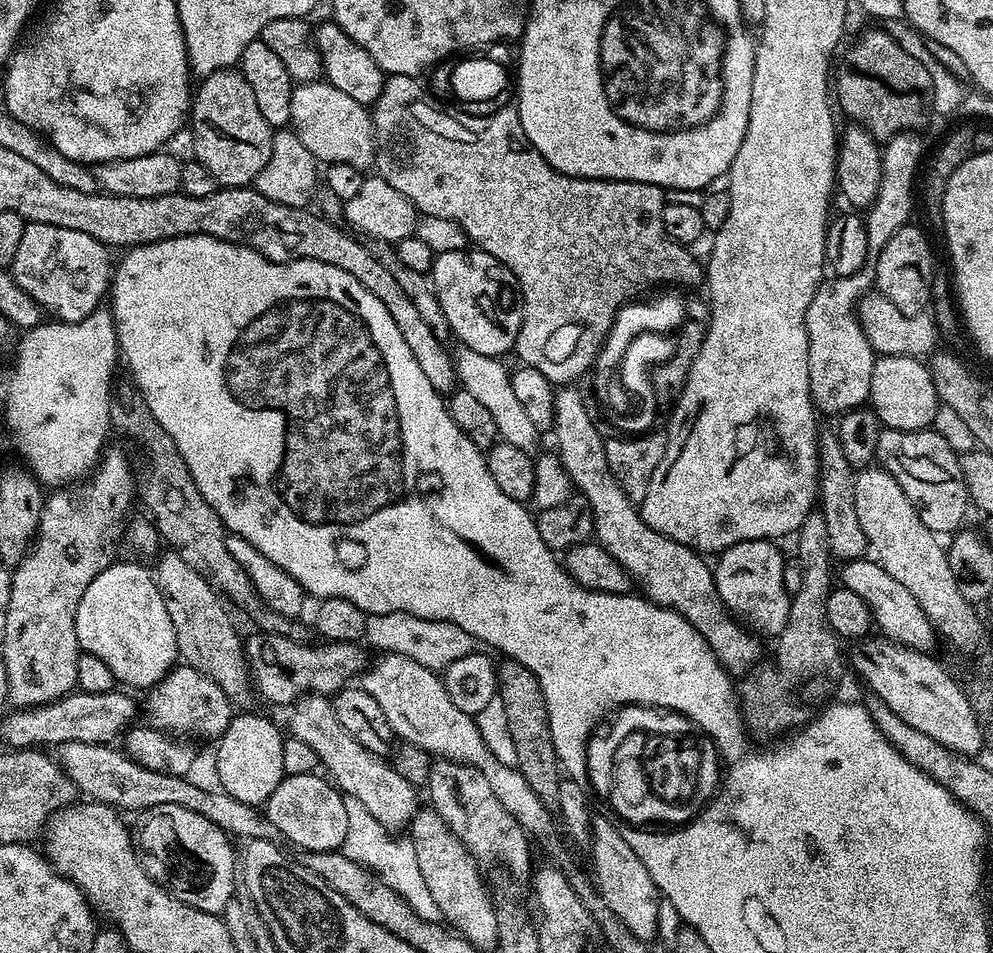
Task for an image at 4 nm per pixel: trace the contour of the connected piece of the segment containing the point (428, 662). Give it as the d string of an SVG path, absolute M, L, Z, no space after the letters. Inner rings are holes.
M386 612L383 615L371 613L367 615L366 630L364 631L365 641L369 641L374 647L383 653L400 654L412 659L418 664L435 672L445 669L450 663L464 656L473 653L476 641L473 636L466 633L459 634L459 628L449 620L424 620L416 615L406 614L405 612Z

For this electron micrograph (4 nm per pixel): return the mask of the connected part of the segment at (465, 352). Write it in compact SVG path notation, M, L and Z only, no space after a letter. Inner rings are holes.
M463 346L457 347L457 349L457 352L454 352L454 363L459 387L463 391L474 394L474 398L478 398L478 402L482 406L486 406L486 410L490 410L490 415L494 418L496 435L503 443L516 446L518 450L523 452L531 453L532 447L536 444L538 429L534 426L534 422L530 422L526 410L522 410L522 406L514 394L509 369L504 369L500 365L503 363L495 356L478 354Z

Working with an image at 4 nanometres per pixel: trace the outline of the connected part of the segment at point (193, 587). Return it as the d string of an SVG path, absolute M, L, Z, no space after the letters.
M167 555L154 567L154 579L166 602L166 614L170 614L170 622L174 622L179 659L218 682L233 705L246 703L252 692L254 696L254 688L250 683L248 658L244 654L245 641L240 640L235 626L228 621L229 609L225 601L212 583L194 570L194 566L182 562L178 555Z

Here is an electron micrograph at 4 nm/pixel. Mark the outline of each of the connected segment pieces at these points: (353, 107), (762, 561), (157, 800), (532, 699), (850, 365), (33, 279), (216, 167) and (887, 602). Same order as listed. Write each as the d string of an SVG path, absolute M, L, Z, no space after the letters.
M323 79L310 84L296 84L290 98L291 131L310 150L317 161L329 164L349 164L361 170L373 167L376 159L376 139L372 133L369 109L342 94L335 86Z
M770 540L738 542L719 553L717 560L720 561L714 564L716 589L728 611L745 628L761 637L769 638L780 635L790 618L792 606L790 588L788 592L784 585L784 556L776 547Z
M62 742L55 745L54 759L58 767L74 782L77 793L84 792L89 801L107 804L109 808L139 813L146 808L162 806L172 800L172 792L180 784L164 780L164 772L146 770L138 762L131 760L119 747L112 744L91 744L90 742Z
M506 658L502 662L497 665L497 695L506 712L506 722L516 748L515 767L538 794L539 800L549 808L555 807L562 774L553 749L544 691L532 671L516 660Z
M868 270L825 278L821 280L814 298L810 298L810 310L806 310L810 394L813 405L821 413L843 414L869 403L870 378L878 357L862 330L856 306L873 284L873 273Z
M26 222L22 232L22 239L18 244L18 251L14 254L14 262L10 265L12 277L22 290L34 298L43 311L52 312L63 323L76 324L85 320L101 305L102 296L107 295L111 283L112 261L108 254L107 245L101 243L78 230L67 230L53 223Z
M235 67L223 68L199 81L200 89L195 89L190 100L190 124L192 120L192 148L195 159L199 160L216 180L217 185L226 188L242 188L251 185L260 168L270 162L274 129L262 118L258 102L250 90L250 82Z
M871 558L850 560L841 568L844 569L841 572L839 569L839 583L843 587L854 590L854 594L858 594L862 602L866 602L866 606L872 613L875 627L877 629L880 627L881 637L919 652L931 653L933 651L932 647L935 646L936 640L938 641L936 628L922 610L922 606L918 606L914 594L910 594L910 590L906 590L902 582L890 578L890 574L886 574L886 570L882 570L882 566Z

